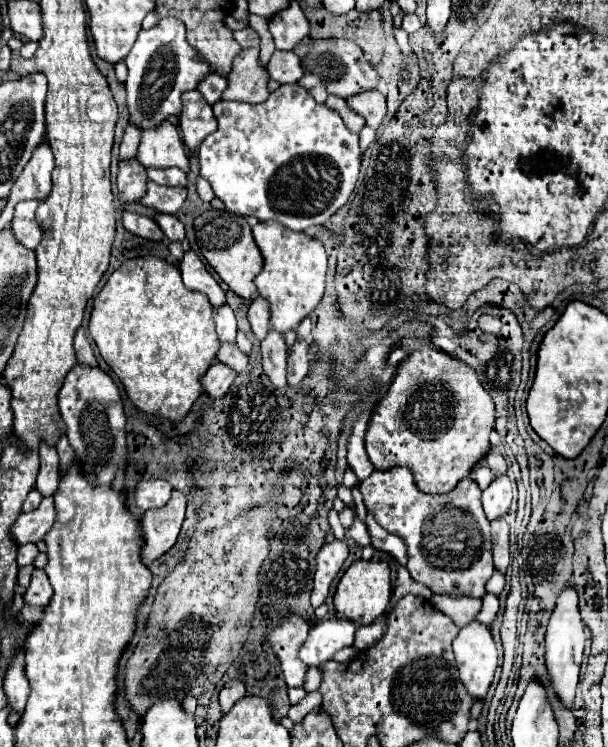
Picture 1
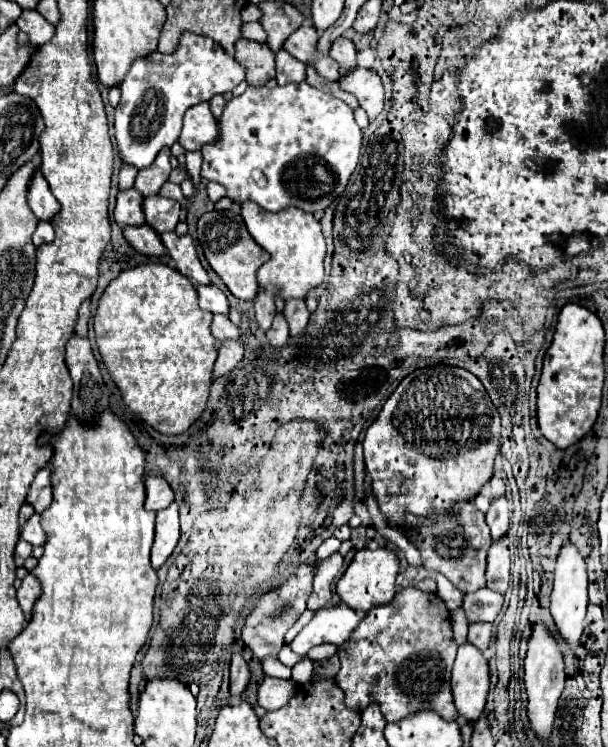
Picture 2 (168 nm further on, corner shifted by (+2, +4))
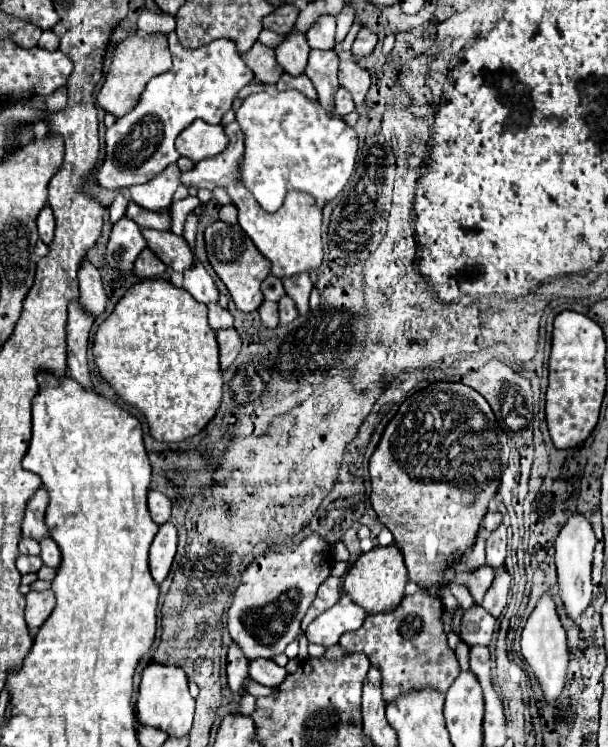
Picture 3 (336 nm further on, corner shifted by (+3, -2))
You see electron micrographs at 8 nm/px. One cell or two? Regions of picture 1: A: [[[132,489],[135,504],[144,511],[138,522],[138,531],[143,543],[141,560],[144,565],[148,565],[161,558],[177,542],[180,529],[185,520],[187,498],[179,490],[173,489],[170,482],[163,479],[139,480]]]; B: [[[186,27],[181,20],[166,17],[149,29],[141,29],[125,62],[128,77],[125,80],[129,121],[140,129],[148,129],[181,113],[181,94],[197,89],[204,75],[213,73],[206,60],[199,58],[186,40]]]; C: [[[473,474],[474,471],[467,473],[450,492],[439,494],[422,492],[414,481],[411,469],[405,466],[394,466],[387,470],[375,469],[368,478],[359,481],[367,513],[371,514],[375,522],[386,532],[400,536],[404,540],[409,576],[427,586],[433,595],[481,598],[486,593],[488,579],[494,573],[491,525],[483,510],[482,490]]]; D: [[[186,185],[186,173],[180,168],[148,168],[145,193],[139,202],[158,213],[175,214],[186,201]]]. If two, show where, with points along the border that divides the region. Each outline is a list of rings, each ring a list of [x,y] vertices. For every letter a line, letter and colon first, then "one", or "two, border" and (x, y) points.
A: two, border (173, 489), (165, 503), (144, 511)
B: one
C: one
D: two, border (147, 180), (152, 179), (157, 183), (165, 185), (181, 184), (185, 186)

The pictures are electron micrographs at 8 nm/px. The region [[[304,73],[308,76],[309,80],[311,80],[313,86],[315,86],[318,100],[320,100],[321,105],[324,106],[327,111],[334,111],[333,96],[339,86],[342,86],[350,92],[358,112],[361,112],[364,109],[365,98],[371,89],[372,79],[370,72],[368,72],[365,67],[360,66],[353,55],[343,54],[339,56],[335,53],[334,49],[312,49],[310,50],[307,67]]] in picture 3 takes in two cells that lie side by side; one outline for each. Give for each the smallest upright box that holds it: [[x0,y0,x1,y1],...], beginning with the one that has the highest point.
[[304,50,340,111],[338,54,371,112]]

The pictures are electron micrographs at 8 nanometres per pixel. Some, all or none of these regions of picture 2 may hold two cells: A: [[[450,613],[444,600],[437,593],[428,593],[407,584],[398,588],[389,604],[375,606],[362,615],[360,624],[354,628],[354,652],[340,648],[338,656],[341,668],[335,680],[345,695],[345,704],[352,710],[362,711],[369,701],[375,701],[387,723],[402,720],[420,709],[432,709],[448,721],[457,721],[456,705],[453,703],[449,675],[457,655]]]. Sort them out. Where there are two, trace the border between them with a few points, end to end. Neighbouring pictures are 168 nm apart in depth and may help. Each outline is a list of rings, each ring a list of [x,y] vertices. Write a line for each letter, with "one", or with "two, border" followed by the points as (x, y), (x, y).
A: one

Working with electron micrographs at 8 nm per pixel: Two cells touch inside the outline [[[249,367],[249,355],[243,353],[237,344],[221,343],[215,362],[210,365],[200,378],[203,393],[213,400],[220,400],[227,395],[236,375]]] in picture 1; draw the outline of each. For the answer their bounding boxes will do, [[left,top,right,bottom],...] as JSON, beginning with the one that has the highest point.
[[215,343,249,375],[200,361,236,400]]

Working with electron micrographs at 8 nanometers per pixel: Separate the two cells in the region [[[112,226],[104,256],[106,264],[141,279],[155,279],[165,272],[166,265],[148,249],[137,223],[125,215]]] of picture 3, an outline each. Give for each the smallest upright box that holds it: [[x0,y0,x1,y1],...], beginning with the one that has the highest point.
[[104,215,147,274],[133,247,166,279]]

